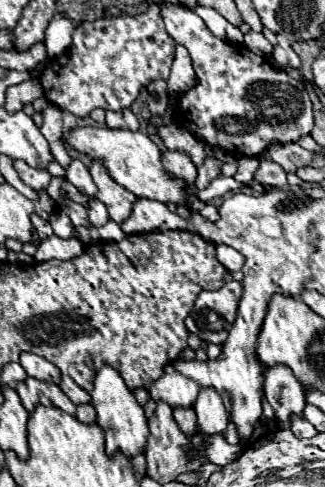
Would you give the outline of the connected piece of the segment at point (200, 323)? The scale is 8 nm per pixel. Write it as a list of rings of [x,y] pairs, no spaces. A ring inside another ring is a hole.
[[[228,281],[216,291],[202,291],[186,319],[188,331],[206,343],[222,345],[234,325],[240,297],[242,283],[238,281]]]

